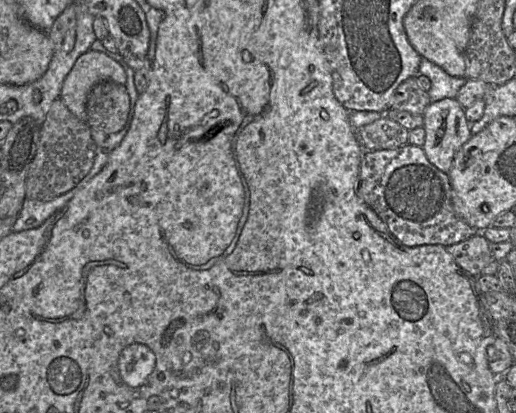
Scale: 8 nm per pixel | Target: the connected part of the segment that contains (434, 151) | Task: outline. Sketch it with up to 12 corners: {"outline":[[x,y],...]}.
{"outline":[[456,99],[423,113],[426,158],[448,174],[471,124]]}

